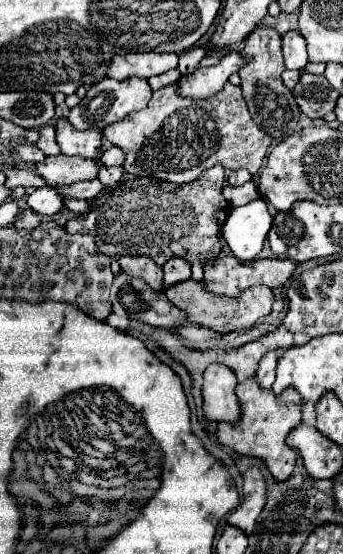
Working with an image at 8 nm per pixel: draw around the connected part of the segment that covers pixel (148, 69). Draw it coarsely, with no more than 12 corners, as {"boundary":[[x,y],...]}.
{"boundary":[[178,53],[114,55],[108,71],[116,81],[150,79],[178,67]]}

